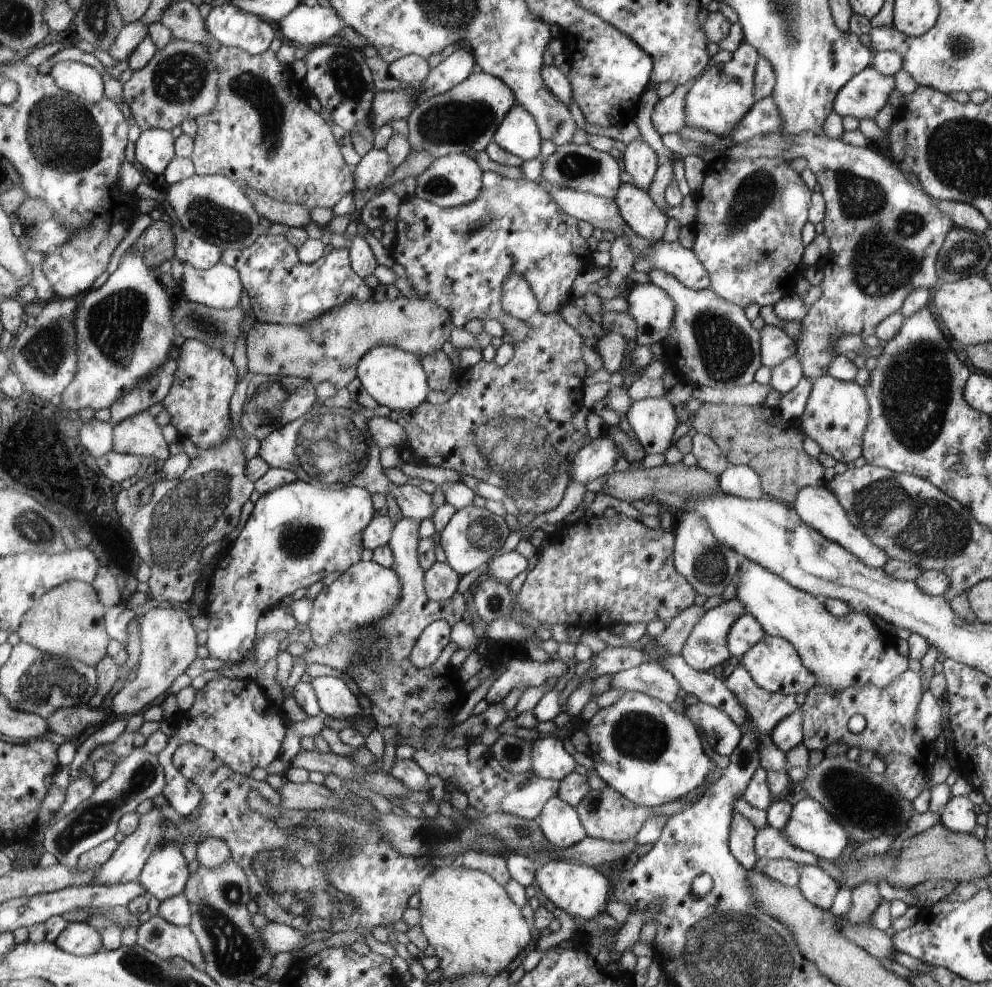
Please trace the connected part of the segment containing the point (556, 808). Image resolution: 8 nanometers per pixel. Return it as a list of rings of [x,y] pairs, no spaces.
[[[556,795],[537,816],[544,836],[557,849],[567,849],[584,840],[588,834],[577,809]]]

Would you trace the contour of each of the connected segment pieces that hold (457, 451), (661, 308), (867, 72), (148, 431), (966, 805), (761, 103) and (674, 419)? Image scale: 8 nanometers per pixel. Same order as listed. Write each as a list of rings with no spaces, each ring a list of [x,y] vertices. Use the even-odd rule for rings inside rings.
[[[516,271],[510,273],[501,288],[501,303],[505,311],[523,320],[528,329],[524,337],[513,343],[515,353],[504,366],[482,359],[470,374],[460,374],[459,388],[441,405],[428,401],[412,410],[396,410],[389,417],[398,421],[407,434],[403,448],[409,448],[415,463],[441,466],[470,474],[479,481],[496,485],[516,500],[523,513],[536,515],[554,510],[564,496],[572,478],[575,457],[584,447],[584,436],[572,426],[572,418],[582,408],[582,380],[568,372],[566,364],[582,359],[582,345],[588,341],[562,317],[561,312],[541,313],[528,281]]]
[[[650,282],[628,289],[625,297],[627,311],[637,321],[637,344],[663,344],[675,313],[672,297]]]
[[[872,65],[863,68],[837,92],[833,109],[840,116],[874,119],[896,90],[894,75],[883,75]]]
[[[149,410],[112,426],[112,451],[140,457],[154,456],[158,460],[166,460],[170,456],[162,428],[156,424],[155,416]]]
[[[952,797],[940,812],[942,826],[953,833],[972,833],[976,828],[974,804],[966,797]]]
[[[773,96],[756,101],[737,124],[734,131],[728,135],[728,140],[740,144],[749,138],[764,133],[780,133],[782,128],[781,116]]]
[[[652,397],[633,402],[625,423],[647,455],[664,454],[673,445],[679,418],[675,406],[666,397]]]

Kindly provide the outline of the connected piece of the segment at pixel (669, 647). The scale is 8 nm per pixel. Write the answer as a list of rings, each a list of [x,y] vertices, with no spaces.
[[[695,605],[684,612],[681,612],[676,619],[673,620],[662,632],[659,638],[656,638],[659,646],[658,649],[668,651],[674,654],[679,652],[685,646],[686,639],[693,632],[693,628],[697,626],[698,621],[705,615],[707,610],[704,605]]]

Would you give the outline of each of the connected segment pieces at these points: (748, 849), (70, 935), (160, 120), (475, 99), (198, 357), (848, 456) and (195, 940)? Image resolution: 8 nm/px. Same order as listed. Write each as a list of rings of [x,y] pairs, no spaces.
[[[738,811],[733,812],[732,830],[729,834],[729,848],[737,859],[749,870],[758,862],[755,853],[757,830],[752,822]]]
[[[72,922],[53,942],[64,952],[87,957],[97,953],[104,946],[102,934],[90,923]]]
[[[173,38],[156,51],[144,68],[133,71],[130,79],[121,84],[123,102],[128,104],[140,130],[170,131],[174,126],[208,115],[217,108],[220,74],[206,47],[194,41]]]
[[[485,72],[471,74],[468,79],[441,95],[432,96],[416,105],[406,120],[412,151],[426,151],[433,156],[456,152],[485,150],[506,113],[517,104],[516,97],[502,80]]]
[[[186,339],[180,347],[177,358],[177,371],[174,375],[174,384],[170,387],[165,399],[162,400],[163,408],[170,414],[170,424],[179,432],[180,438],[188,440],[198,449],[211,449],[222,442],[229,435],[228,417],[229,404],[238,382],[238,372],[231,357],[221,350],[210,348],[207,344],[196,339]]]
[[[824,374],[813,382],[805,411],[801,416],[802,428],[805,430],[806,436],[810,436],[820,446],[821,452],[826,452],[837,462],[844,462],[847,465],[848,462],[856,460],[862,454],[862,443],[865,428],[868,427],[870,420],[870,409],[869,399],[864,394],[864,388],[858,386],[856,381],[841,381]]]
[[[152,915],[150,920],[137,928],[137,945],[154,953],[162,960],[177,957],[190,961],[197,969],[205,970],[206,956],[200,939],[188,927],[177,927],[160,915]]]

